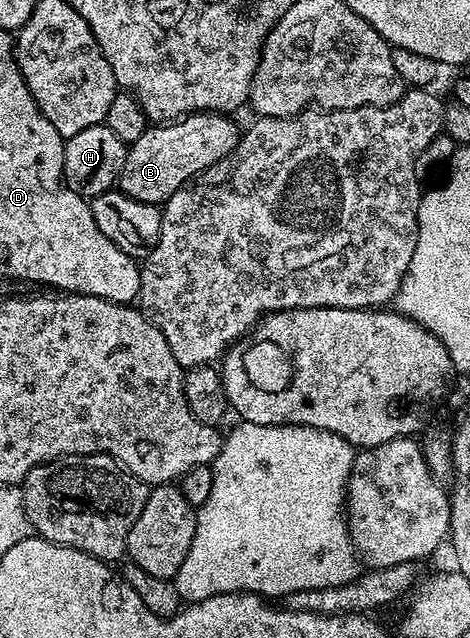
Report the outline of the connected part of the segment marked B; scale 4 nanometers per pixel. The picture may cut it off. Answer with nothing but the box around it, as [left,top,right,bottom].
[120,112,239,205]

